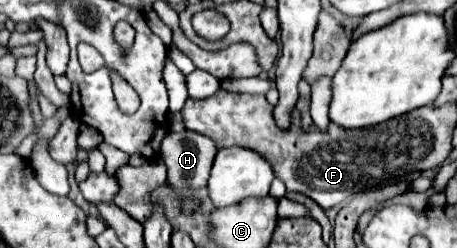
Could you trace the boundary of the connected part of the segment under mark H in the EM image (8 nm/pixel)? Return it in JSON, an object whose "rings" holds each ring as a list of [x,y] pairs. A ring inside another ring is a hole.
{"rings":[[[169,131],[169,135],[163,139],[161,143],[161,159],[167,165],[167,185],[173,191],[187,191],[187,189],[201,189],[207,185],[209,179],[209,171],[213,165],[213,157],[215,157],[215,143],[199,133],[193,131],[181,131],[181,133],[173,133]]]}

